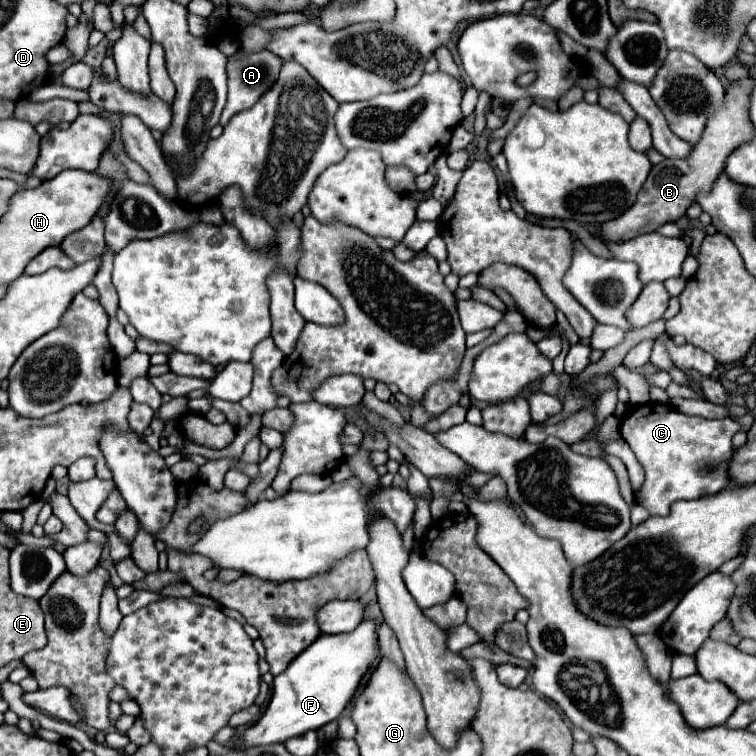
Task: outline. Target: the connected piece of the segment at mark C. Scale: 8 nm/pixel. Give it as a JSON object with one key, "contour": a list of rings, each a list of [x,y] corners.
{"contour":[[[641,404],[635,406],[621,422],[621,438],[631,446],[637,460],[645,470],[645,480],[637,490],[637,504],[653,516],[667,516],[669,508],[677,500],[697,500],[721,492],[731,484],[729,466],[733,458],[733,436],[741,430],[733,418],[701,418],[687,416],[669,404]]]}

